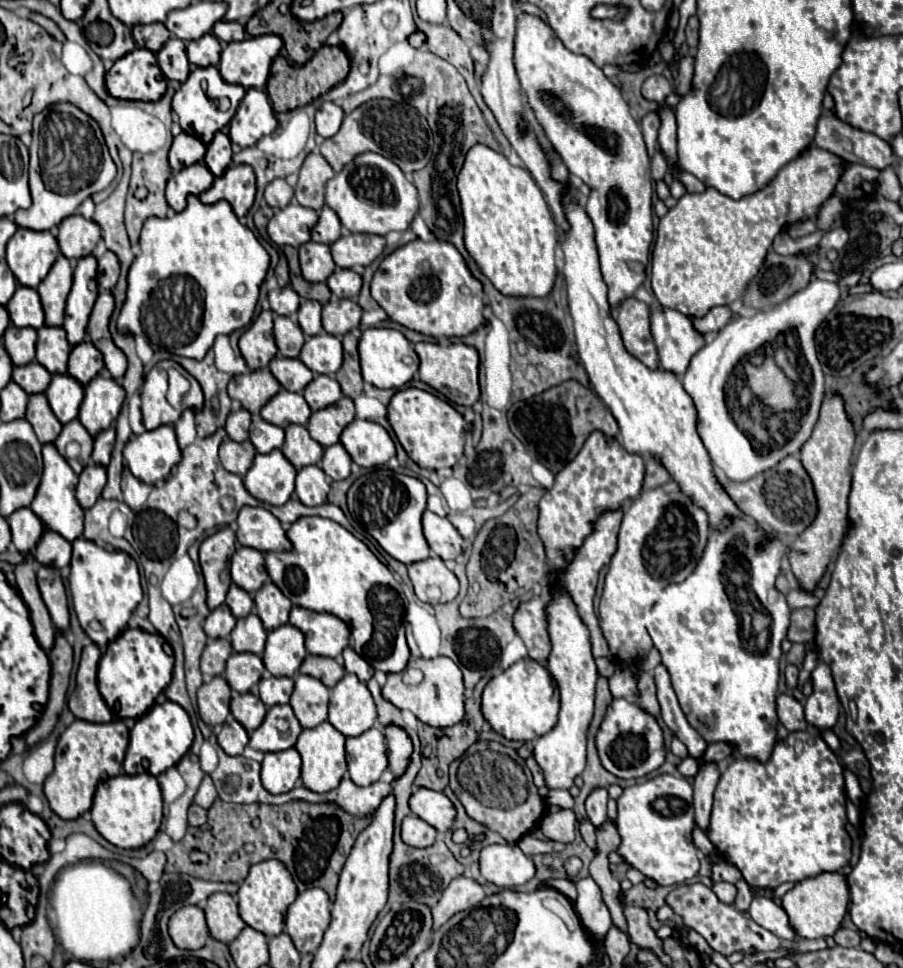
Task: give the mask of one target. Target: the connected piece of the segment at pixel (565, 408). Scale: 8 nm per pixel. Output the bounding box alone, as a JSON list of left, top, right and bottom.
[507,382,619,474]

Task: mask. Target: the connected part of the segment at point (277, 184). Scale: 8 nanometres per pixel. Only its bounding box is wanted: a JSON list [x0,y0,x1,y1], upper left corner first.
[265,178,293,208]

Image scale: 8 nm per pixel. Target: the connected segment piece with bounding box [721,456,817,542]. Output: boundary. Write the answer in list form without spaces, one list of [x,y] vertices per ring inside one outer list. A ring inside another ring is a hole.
[[[795,456],[783,458],[773,470],[767,470],[765,474],[759,474],[749,482],[725,480],[721,484],[749,518],[753,518],[765,528],[771,528],[775,534],[781,534],[787,542],[795,540],[805,528],[809,528],[817,516],[817,498],[813,492],[811,478],[803,468],[801,460]]]

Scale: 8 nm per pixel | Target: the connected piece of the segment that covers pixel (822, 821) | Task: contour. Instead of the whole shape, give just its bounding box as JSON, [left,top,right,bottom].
[707,730,853,890]

